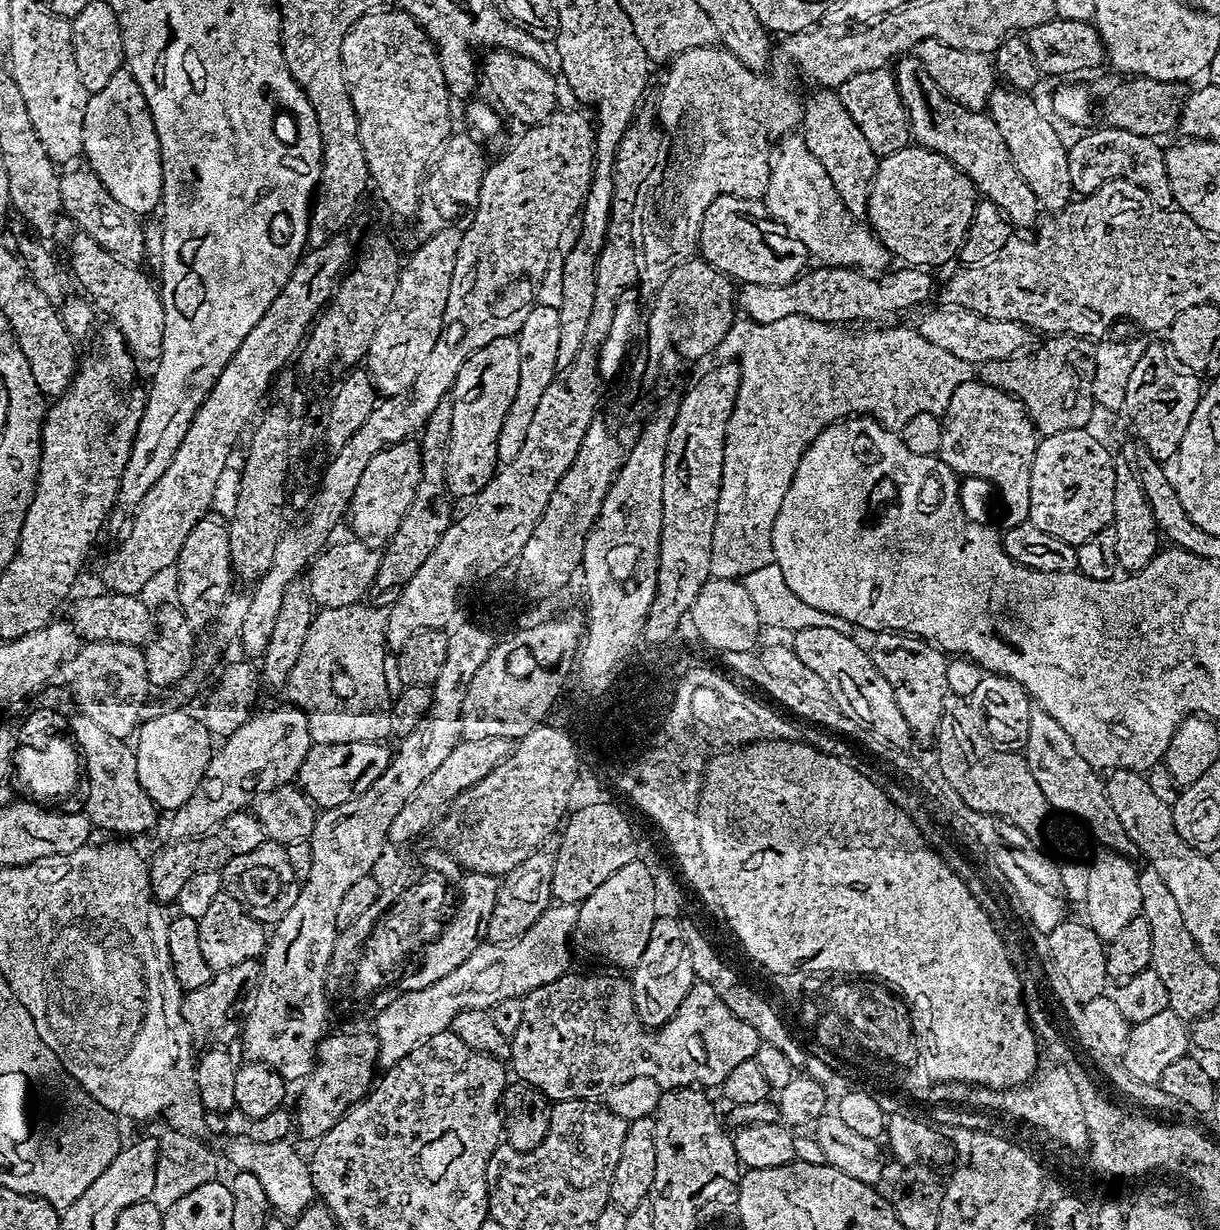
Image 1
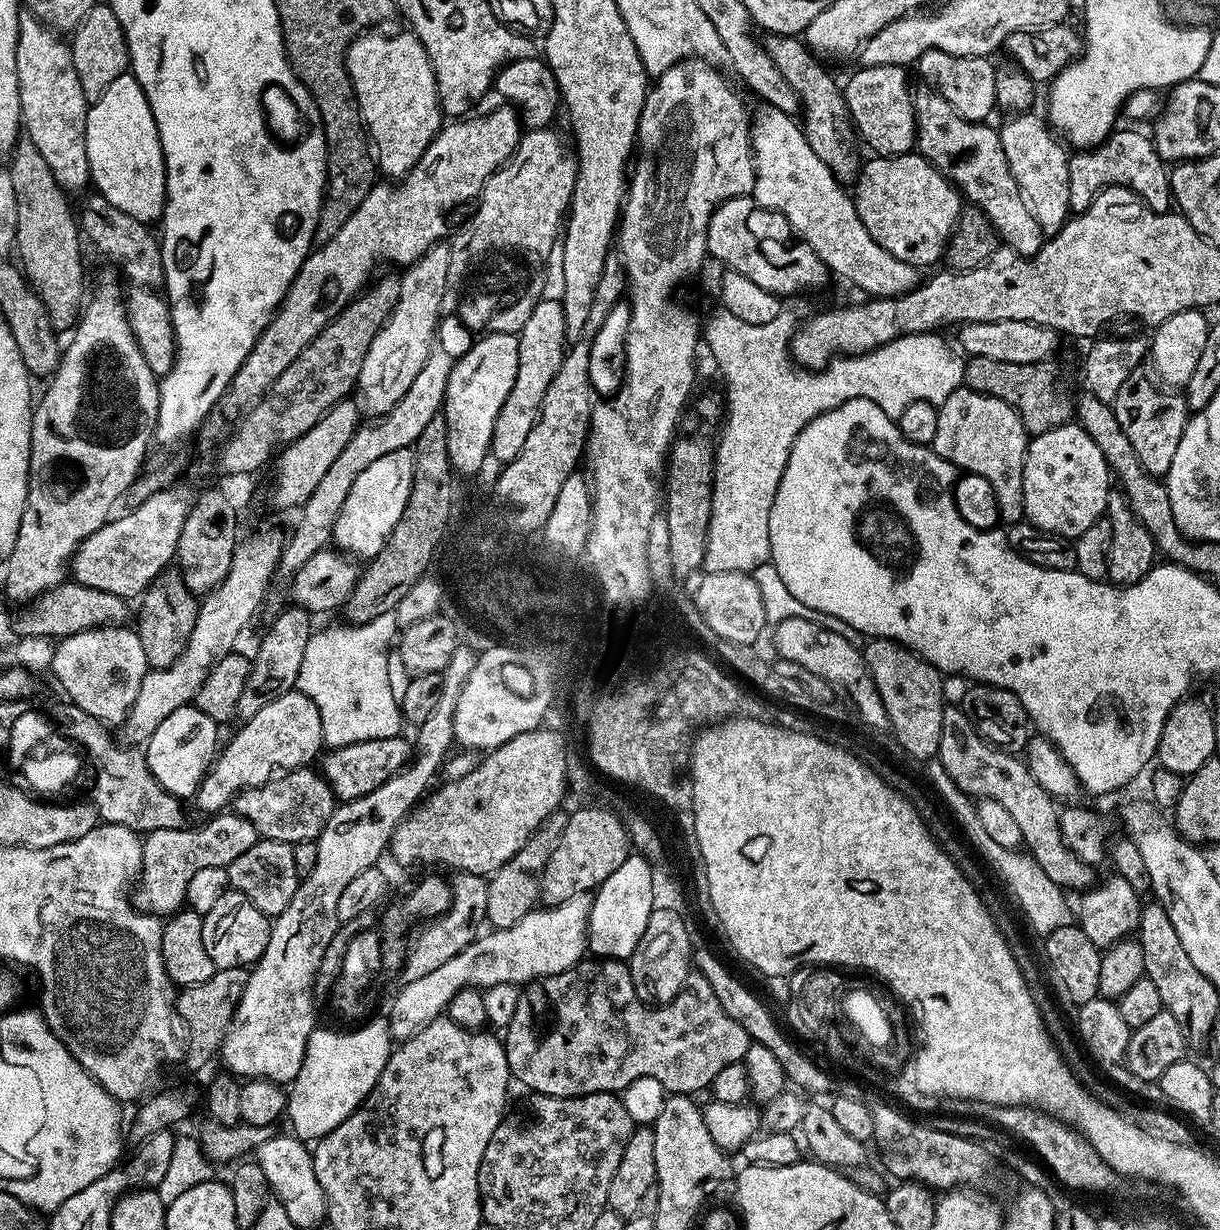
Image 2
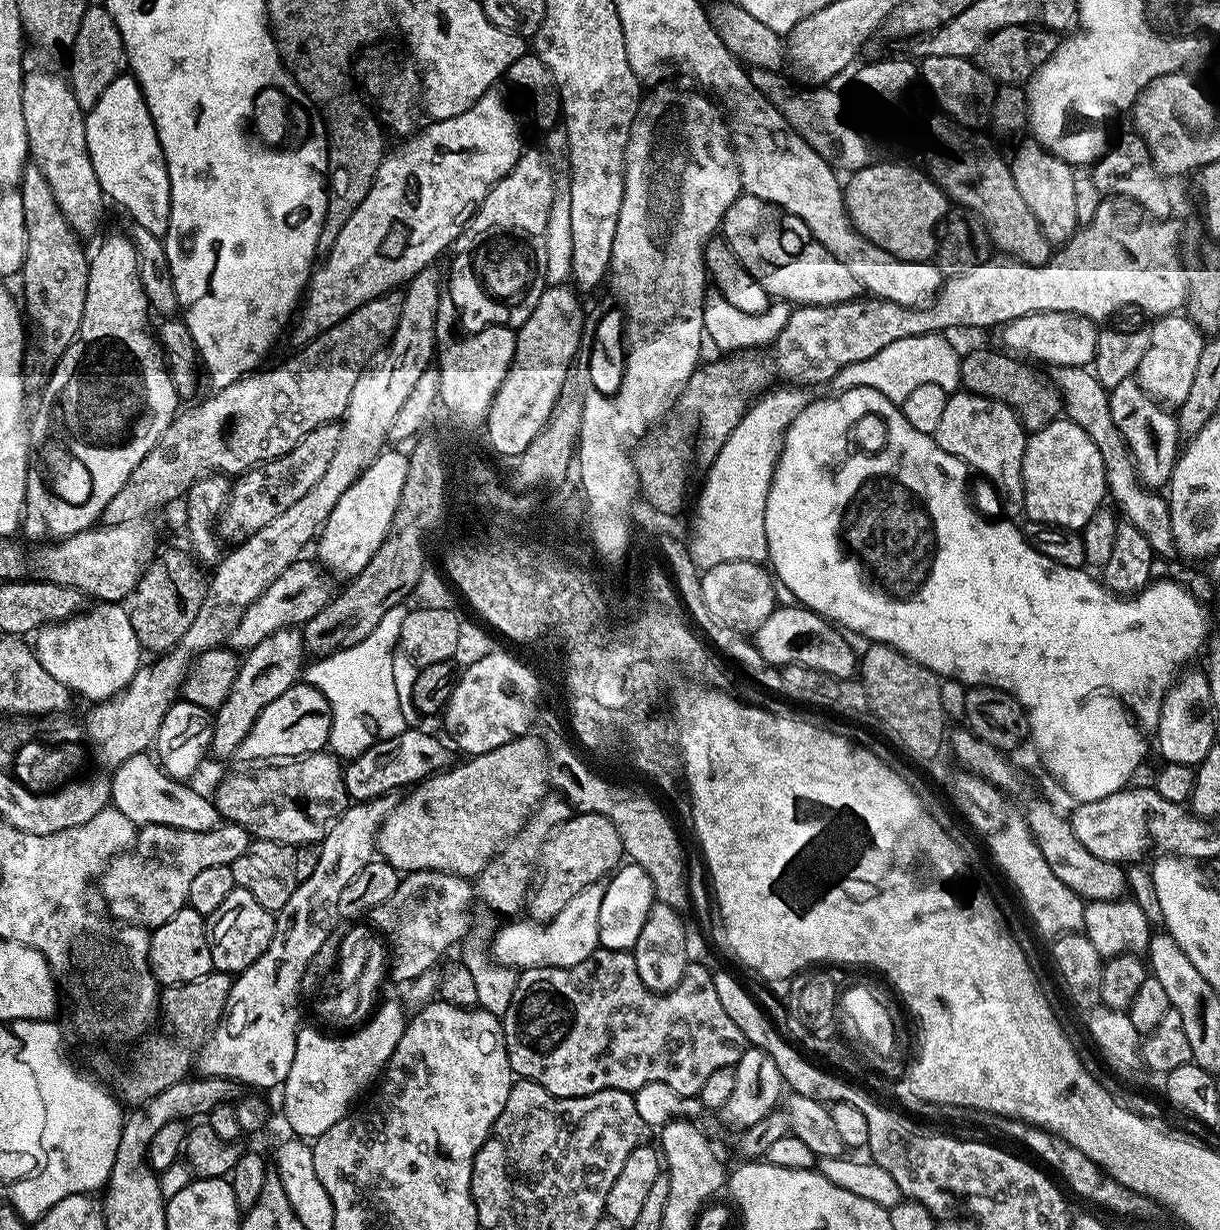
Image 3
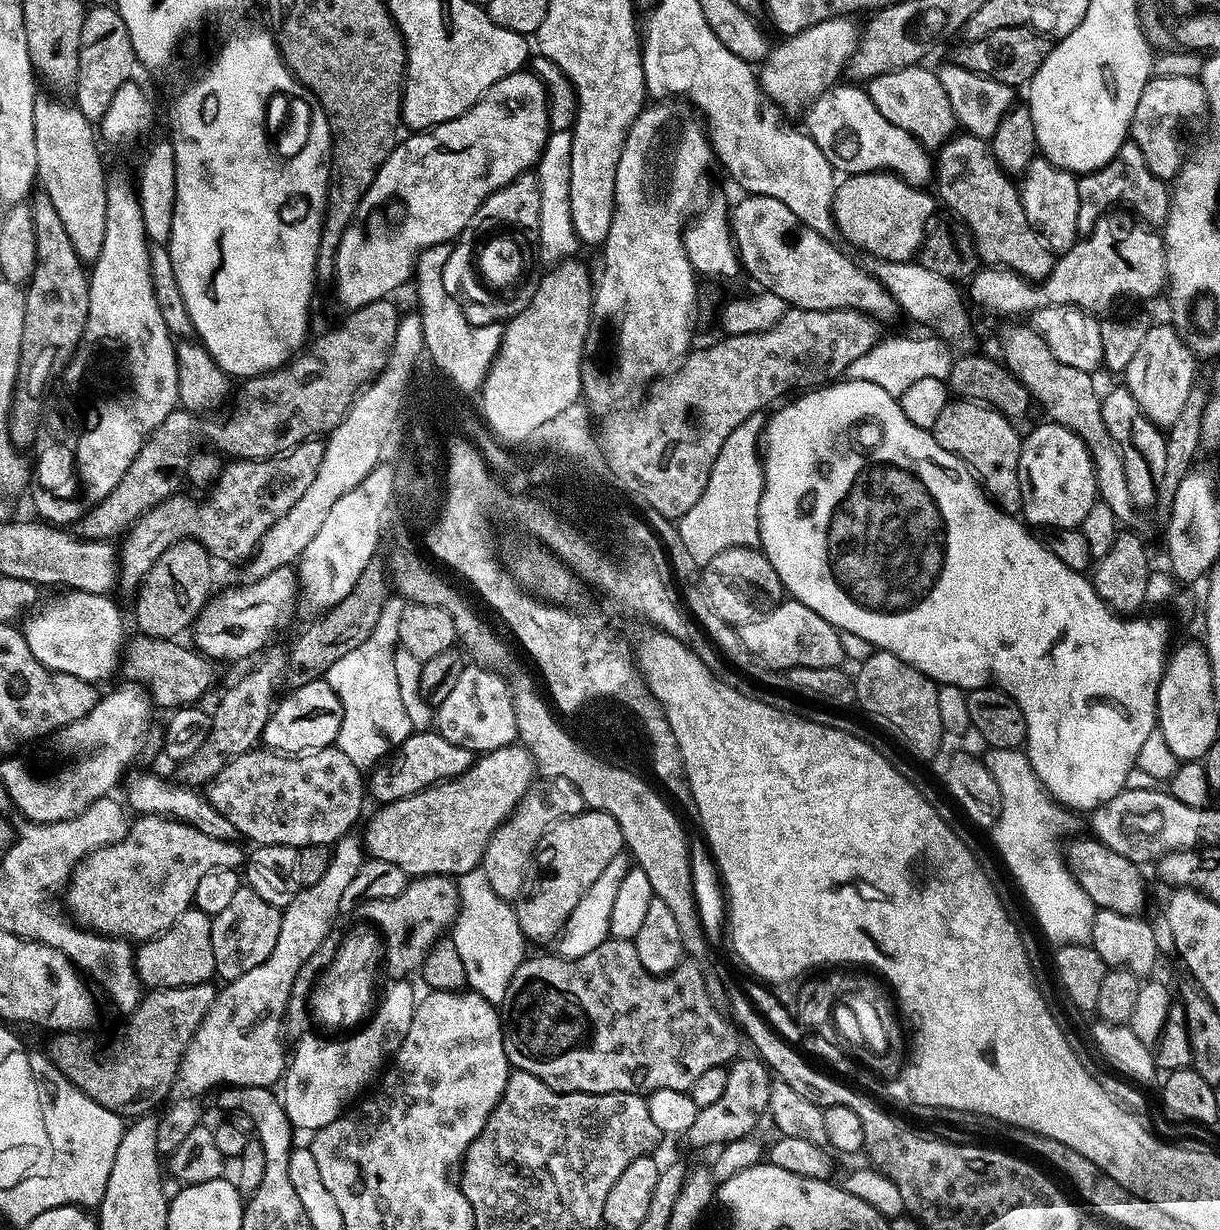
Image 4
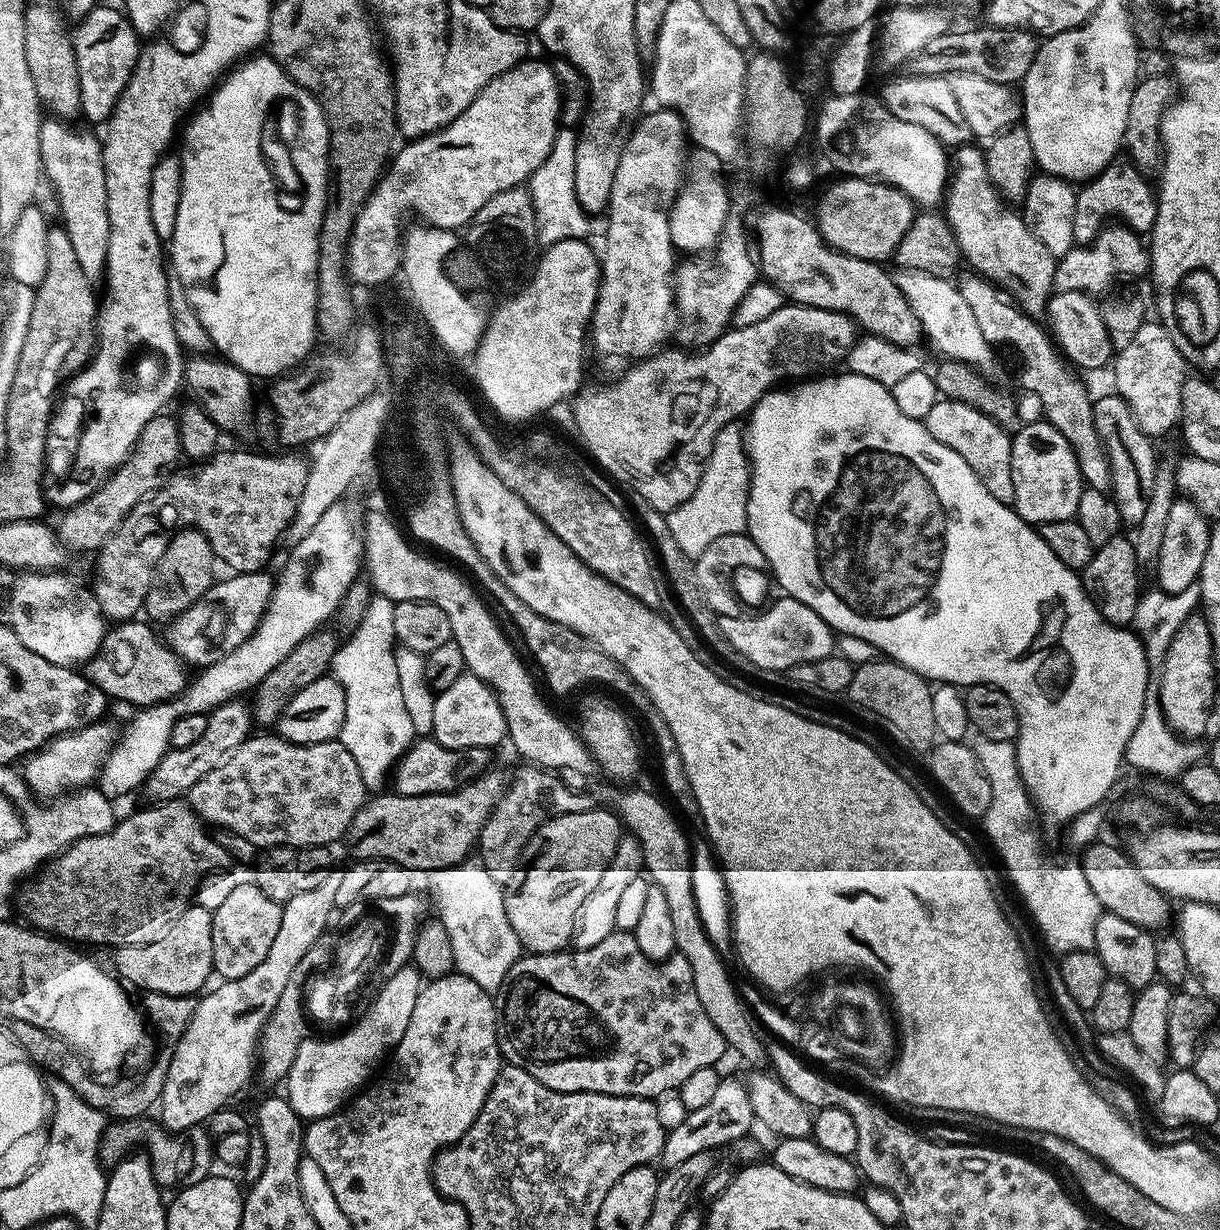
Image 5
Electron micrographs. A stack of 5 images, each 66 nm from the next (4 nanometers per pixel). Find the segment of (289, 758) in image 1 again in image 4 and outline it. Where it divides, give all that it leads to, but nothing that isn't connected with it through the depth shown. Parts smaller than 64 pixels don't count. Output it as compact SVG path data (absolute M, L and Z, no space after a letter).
M321 678L308 682L291 689L288 694L289 696L281 704L279 701L273 707L264 727L263 743L271 751L281 754L299 754L313 752L319 748L333 747L344 715L342 714L342 702L338 694L334 694L327 679Z

